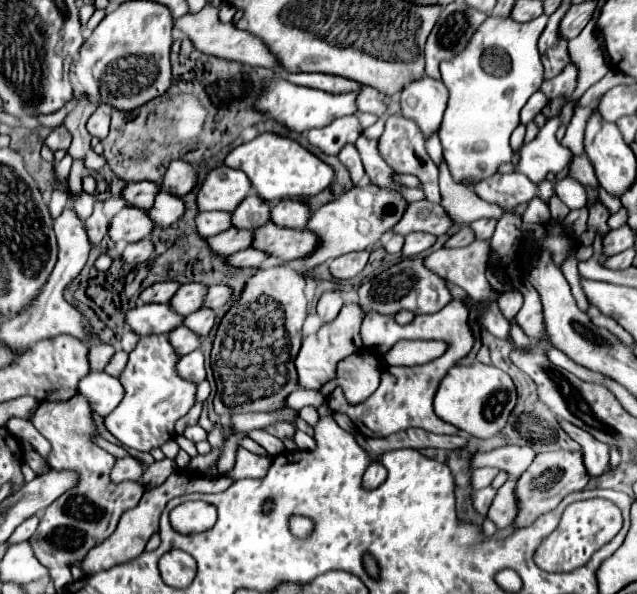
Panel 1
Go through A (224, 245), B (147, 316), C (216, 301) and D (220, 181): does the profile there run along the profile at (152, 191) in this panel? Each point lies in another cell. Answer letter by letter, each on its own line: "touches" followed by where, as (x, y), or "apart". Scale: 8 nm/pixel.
A: apart
B: apart
C: apart
D: apart

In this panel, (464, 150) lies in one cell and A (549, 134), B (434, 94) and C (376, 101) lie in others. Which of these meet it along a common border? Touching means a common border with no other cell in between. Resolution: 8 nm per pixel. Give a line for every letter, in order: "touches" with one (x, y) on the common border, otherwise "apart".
A: touches (501, 164)
B: touches (446, 102)
C: apart

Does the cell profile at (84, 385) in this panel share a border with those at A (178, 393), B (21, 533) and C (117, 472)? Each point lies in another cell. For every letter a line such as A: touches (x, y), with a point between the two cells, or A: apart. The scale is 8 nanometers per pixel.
A: touches (121, 400)
B: apart
C: apart

